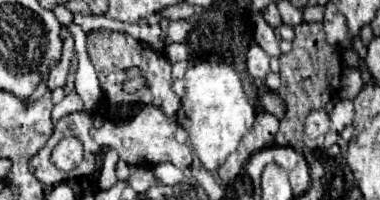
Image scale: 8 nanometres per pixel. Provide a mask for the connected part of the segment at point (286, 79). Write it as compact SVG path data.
M302 23L296 27L296 39L292 43L292 52L282 54L279 62L282 87L278 89L278 95L286 103L286 115L280 119L280 129L276 133L274 143L302 151L302 145L298 145L298 141L302 141L306 115L312 110L324 107L340 89L340 77L342 77L340 53L334 45L326 41L326 35L320 23Z

